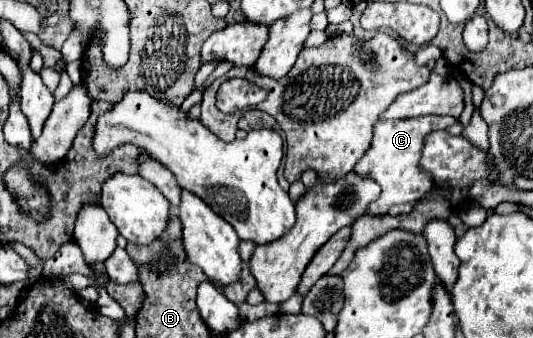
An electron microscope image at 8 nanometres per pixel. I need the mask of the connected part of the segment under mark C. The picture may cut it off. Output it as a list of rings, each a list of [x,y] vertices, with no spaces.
[[[419,116],[411,120],[379,120],[373,130],[371,148],[357,162],[355,172],[373,178],[381,186],[381,196],[369,206],[371,214],[387,214],[393,204],[415,204],[431,190],[431,176],[419,168],[423,140],[447,126],[455,124],[453,116]]]

